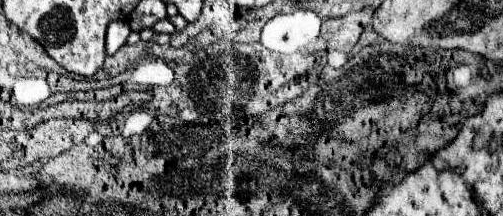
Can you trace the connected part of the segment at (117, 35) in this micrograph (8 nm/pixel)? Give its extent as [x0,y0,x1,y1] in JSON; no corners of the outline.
[105,21,131,55]

